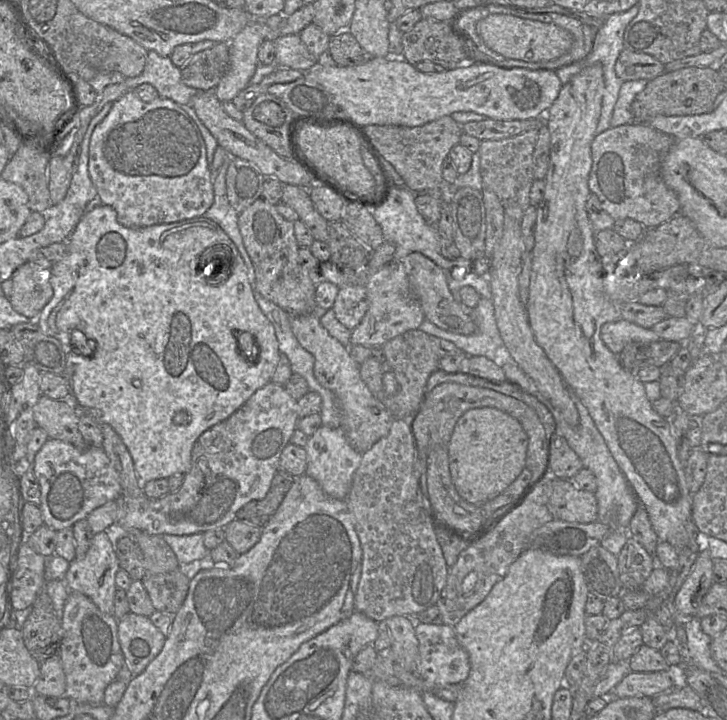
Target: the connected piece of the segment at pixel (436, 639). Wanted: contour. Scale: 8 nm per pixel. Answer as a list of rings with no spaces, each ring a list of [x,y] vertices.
[[[415,623],[418,640],[418,661],[416,673],[427,683],[433,685],[452,685],[463,683],[470,672],[470,660],[467,652],[459,645],[454,627]]]

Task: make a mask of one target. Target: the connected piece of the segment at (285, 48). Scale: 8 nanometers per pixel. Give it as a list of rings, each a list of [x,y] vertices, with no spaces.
[[[299,34],[277,38],[275,63],[280,68],[309,70],[317,65],[317,59],[308,51]]]

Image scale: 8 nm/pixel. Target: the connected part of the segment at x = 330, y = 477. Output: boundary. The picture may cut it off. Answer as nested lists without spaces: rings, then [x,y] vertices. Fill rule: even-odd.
[[[319,427],[304,446],[307,454],[306,475],[313,478],[330,497],[346,500],[353,475],[361,463],[362,454],[353,449],[339,428]]]

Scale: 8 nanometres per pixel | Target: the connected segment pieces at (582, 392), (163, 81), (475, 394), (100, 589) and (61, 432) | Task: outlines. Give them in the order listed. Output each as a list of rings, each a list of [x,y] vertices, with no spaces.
[[[602,65],[586,67],[562,86],[558,97],[545,114],[544,121],[550,132],[550,163],[544,179],[544,195],[537,206],[527,314],[537,344],[544,350],[569,390],[587,408],[638,503],[646,509],[659,541],[667,542],[677,550],[700,550],[704,541],[692,519],[693,495],[686,483],[685,465],[678,458],[671,421],[656,413],[646,396],[644,384],[635,378],[635,373],[623,368],[617,355],[605,346],[600,335],[603,324],[620,319],[619,305],[604,289],[604,259],[595,249],[595,231],[586,210],[586,202],[591,193],[588,186],[592,166],[591,144],[596,136],[604,90]]]
[[[153,50],[148,51],[142,73],[134,78],[125,78],[124,81],[128,86],[128,91],[143,83],[152,85],[157,90],[159,97],[179,104],[202,133],[190,101],[195,94],[203,90],[186,86],[181,80],[180,68],[173,64],[170,57],[160,56]]]
[[[440,368],[428,378],[425,394],[419,410],[409,422],[416,445],[414,471],[418,483],[421,474],[422,494],[426,505],[429,505],[426,477],[428,454],[434,446],[448,447],[456,422],[471,409],[492,407],[519,421],[528,437],[525,467],[529,470],[522,475],[520,473],[510,487],[508,486],[497,497],[473,507],[484,507],[490,516],[494,512],[516,504],[529,486],[544,478],[547,470],[547,451],[550,448],[551,438],[555,434],[556,423],[549,409],[536,396],[524,392],[518,385],[507,380],[493,383],[471,374],[446,373]]]
[[[109,531],[99,532],[93,534],[86,554],[82,558],[75,558],[69,563],[64,582],[70,591],[86,595],[102,612],[113,615],[114,597],[117,590],[115,577],[119,569],[113,533]]]
[[[41,395],[33,410],[34,420],[37,426],[42,428],[50,439],[68,442],[79,450],[84,450],[89,447],[78,430],[80,415],[69,400],[53,400]]]

